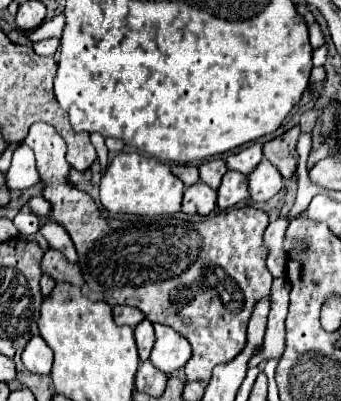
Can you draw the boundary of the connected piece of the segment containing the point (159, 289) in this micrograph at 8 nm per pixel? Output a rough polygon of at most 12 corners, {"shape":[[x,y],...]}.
{"shape":[[51,124],[25,144],[87,286],[193,346],[187,380],[243,348],[269,294],[245,206],[201,222],[105,218]]}

